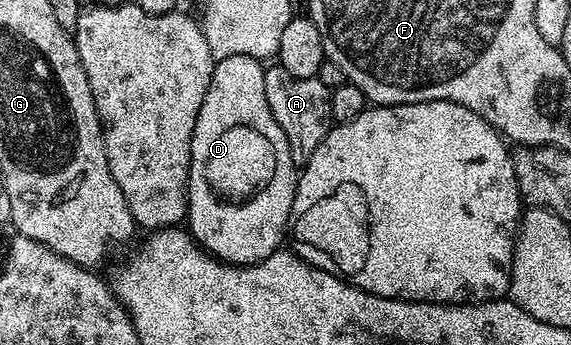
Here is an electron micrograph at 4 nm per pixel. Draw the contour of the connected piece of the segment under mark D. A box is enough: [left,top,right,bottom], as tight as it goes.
[186,55,298,265]

